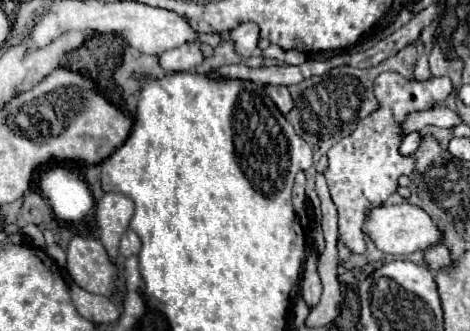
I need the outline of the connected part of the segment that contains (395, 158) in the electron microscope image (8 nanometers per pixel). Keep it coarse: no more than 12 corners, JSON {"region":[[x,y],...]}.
{"region":[[384,72],[380,108],[328,150],[338,238],[366,252],[366,212],[388,200],[414,158],[400,122],[452,92]]}

